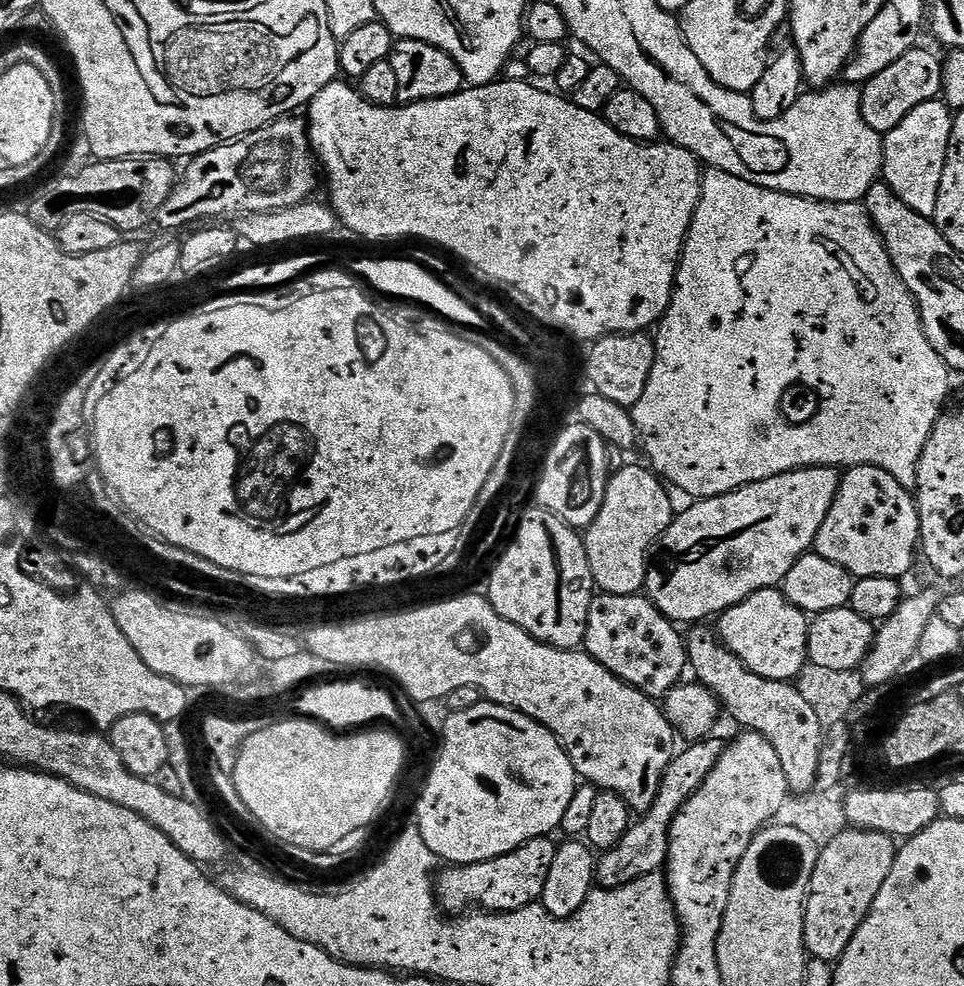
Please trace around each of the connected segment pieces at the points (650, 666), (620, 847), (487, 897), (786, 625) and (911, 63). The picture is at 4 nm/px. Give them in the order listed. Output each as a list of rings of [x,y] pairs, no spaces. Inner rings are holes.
[[[600,592],[593,595],[590,602],[590,614],[582,648],[598,663],[606,666],[606,670],[610,670],[610,674],[614,674],[619,680],[634,686],[642,694],[653,698],[664,698],[667,697],[669,690],[685,679],[684,668],[686,672],[689,667],[688,645],[685,637],[683,635],[680,637],[679,631],[681,632],[681,629],[673,621],[666,619],[647,595],[631,596]]]
[[[705,738],[687,745],[688,749],[677,751],[673,755],[670,766],[658,786],[658,794],[654,798],[654,806],[639,817],[640,820],[629,827],[628,832],[620,839],[619,844],[609,848],[596,861],[596,884],[602,888],[626,886],[626,882],[634,882],[646,874],[661,871],[668,863],[668,847],[670,846],[670,826],[674,818],[682,810],[685,802],[692,797],[706,782],[710,770],[718,762],[726,747],[725,741],[717,738]]]
[[[539,836],[533,840],[527,840],[522,846],[518,846],[510,854],[502,854],[493,860],[478,862],[477,864],[465,864],[460,866],[448,866],[437,875],[436,898],[445,913],[460,914],[465,911],[464,904],[472,904],[477,909],[483,910],[489,914],[494,912],[513,912],[522,910],[526,906],[537,903],[546,886],[546,874],[550,874],[550,866],[554,862],[558,844],[555,839]]]
[[[779,587],[758,590],[718,617],[720,643],[725,644],[754,674],[771,680],[795,681],[808,658],[809,617],[785,598]]]
[[[924,46],[910,49],[898,62],[886,66],[882,74],[878,74],[867,84],[863,85],[860,94],[860,105],[862,106],[862,118],[866,118],[866,126],[870,130],[881,134],[894,130],[910,110],[916,106],[922,106],[922,102],[930,102],[941,95],[944,87],[944,70],[941,57],[927,52]]]

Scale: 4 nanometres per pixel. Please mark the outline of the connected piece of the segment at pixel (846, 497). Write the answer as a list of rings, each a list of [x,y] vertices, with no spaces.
[[[858,466],[857,468],[849,468],[840,477],[840,489],[834,498],[834,502],[830,506],[830,514],[826,514],[826,522],[822,522],[822,526],[816,535],[814,545],[815,555],[826,558],[830,562],[834,562],[838,566],[842,566],[847,570],[853,578],[865,576],[866,578],[894,578],[900,580],[912,568],[916,556],[918,560],[918,545],[920,542],[920,515],[916,509],[916,502],[913,493],[909,489],[903,488],[897,480],[890,474],[886,474],[886,470],[882,470],[878,466]]]

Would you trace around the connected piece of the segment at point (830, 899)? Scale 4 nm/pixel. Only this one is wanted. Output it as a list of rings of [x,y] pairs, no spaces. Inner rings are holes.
[[[851,826],[845,828],[842,834],[838,834],[838,838],[820,848],[820,857],[814,866],[814,874],[808,887],[808,898],[804,902],[804,947],[812,960],[835,962],[844,953],[846,946],[850,946],[850,938],[854,938],[870,906],[874,906],[874,898],[878,898],[882,882],[890,878],[897,851],[897,841],[886,833]]]

